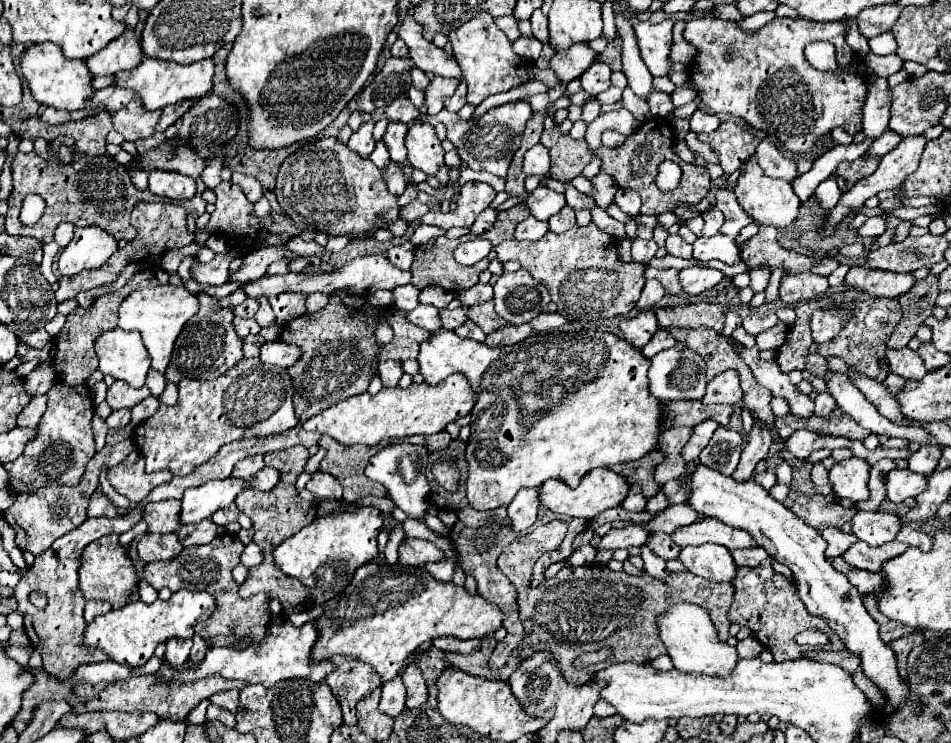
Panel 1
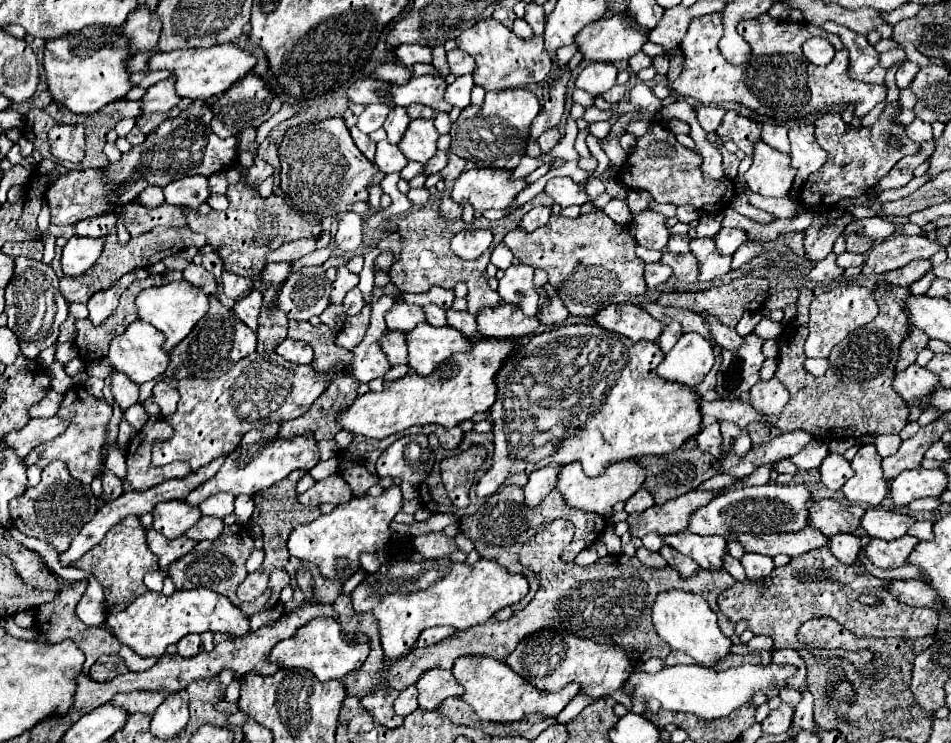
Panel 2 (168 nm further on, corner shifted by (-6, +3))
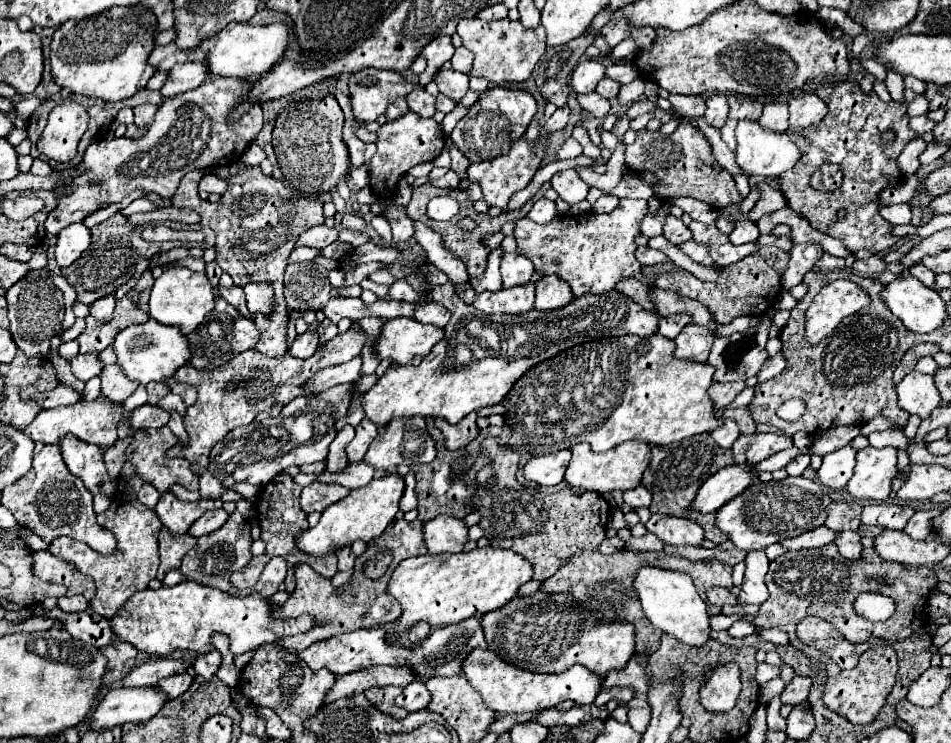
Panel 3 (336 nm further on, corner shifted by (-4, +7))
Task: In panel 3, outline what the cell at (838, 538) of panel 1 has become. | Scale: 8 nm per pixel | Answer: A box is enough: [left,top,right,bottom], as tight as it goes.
[836,532,862,560]

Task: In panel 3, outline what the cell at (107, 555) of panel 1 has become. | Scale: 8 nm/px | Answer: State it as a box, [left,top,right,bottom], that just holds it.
[50,494,162,618]

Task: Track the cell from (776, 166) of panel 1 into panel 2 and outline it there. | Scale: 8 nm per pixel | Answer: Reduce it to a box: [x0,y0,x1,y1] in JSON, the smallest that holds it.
[762,124,790,154]

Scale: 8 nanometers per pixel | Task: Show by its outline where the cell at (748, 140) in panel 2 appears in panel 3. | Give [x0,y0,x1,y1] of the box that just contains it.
[728,94,762,120]

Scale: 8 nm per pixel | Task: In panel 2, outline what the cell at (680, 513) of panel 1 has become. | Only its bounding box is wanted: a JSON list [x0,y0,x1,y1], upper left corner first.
[688,484,810,560]

